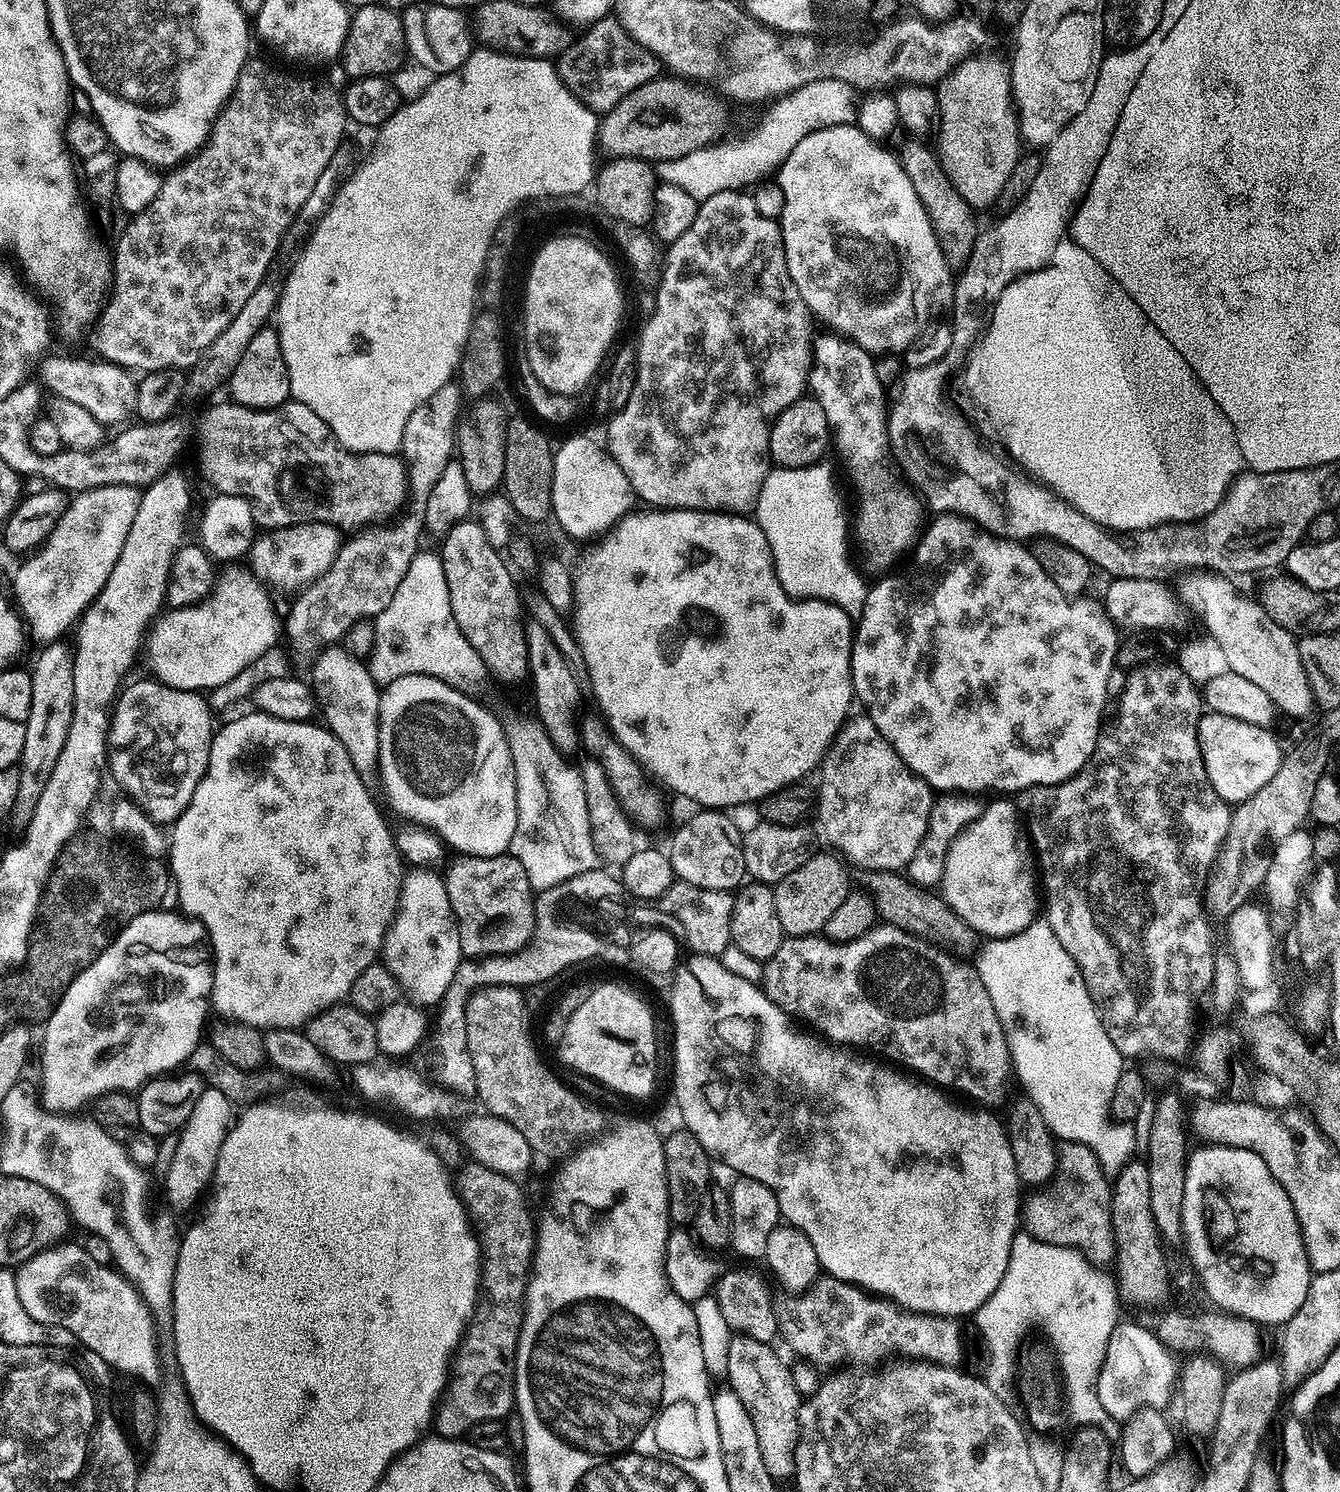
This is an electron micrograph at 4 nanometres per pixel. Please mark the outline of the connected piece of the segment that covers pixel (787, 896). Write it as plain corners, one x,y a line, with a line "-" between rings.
831,851
819,852
809,856
802,866
798,866
798,870
786,874
786,878
774,886
774,906
778,910
778,922
782,922
785,937
823,933
826,922
830,922
830,914
834,914
834,910
846,902
850,891
850,874
845,863

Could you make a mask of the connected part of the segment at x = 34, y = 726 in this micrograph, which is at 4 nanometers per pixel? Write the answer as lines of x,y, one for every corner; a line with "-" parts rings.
59,641
43,645
31,665
31,698
30,712
24,721
26,730
25,743
18,765
19,786
16,795
17,807
31,808
41,794
42,786
47,780
50,760
61,753
65,736
69,730
69,722
73,712
73,662
68,646

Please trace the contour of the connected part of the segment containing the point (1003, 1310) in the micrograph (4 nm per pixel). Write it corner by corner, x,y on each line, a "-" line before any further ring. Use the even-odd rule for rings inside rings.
1020,1230
1017,1231
1016,1236
1011,1240
1011,1248
1010,1248
1010,1261
1007,1263
1006,1274
1003,1275
1002,1282
999,1283
998,1289
995,1290
995,1294
993,1294
989,1300
988,1306
989,1309
998,1309
999,1312
992,1315
990,1320
992,1323
997,1324
999,1327
992,1327
982,1334
982,1340
987,1344
988,1348
988,1364
986,1366
985,1377
988,1383
991,1385
996,1392
1000,1394
1001,1399
1009,1399
1009,1395
1014,1395
1017,1402
1022,1406
1020,1412
1021,1415
1025,1418
1025,1421
1029,1424
1029,1427
1038,1434
1044,1436
1052,1436
1055,1432
1068,1432
1072,1428
1073,1430
1090,1426
1092,1425
1095,1428
1099,1428
1099,1430
1103,1433
1105,1437
1109,1440
1109,1443
1116,1444
1119,1443
1121,1434
1123,1429
1121,1425
1112,1419
1112,1416
1106,1414
1106,1410
1101,1406
1100,1400
1097,1398
1096,1394
1096,1378
1097,1374
1099,1374
1102,1366
1102,1362
1105,1360
1106,1354
1106,1346
1109,1345
1110,1334
1113,1333
1113,1330
1116,1328
1117,1323
1119,1321
1118,1317
1118,1302
1120,1303
1120,1298
1118,1295
1118,1286
1115,1282
1115,1279
1110,1275
1106,1274
1107,1271
1103,1269
1095,1268
1080,1252
1074,1251
1072,1248
1068,1247
1060,1247
1054,1246
1050,1243
1044,1243
1040,1239
1034,1238
1028,1232
-
1028,1318
1032,1319
1033,1322
1043,1330
1044,1333
1048,1334
1050,1337
1046,1336
1042,1340
1042,1350
1036,1350
1034,1344
1036,1342
1035,1338
1032,1336
1028,1336
1026,1338
1022,1337
1028,1332
-
1044,1392
1054,1392
1054,1395
1058,1398
1058,1404
1056,1408
1058,1410
1054,1410
1054,1414
1050,1414
1050,1418
1048,1418
1048,1424
1046,1426
1038,1426
1032,1418
1032,1412
1036,1412
1038,1408
1040,1408
1040,1400
1050,1400
1051,1398
1046,1398
1046,1396
1050,1396
1050,1394
1044,1394

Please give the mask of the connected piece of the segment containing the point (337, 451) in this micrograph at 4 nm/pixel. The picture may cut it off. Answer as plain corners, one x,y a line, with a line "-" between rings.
289,399
287,404
279,404
276,408
247,408
235,402
227,403
216,405
207,414
204,424
200,428
204,476
216,487
217,493
226,496
241,496
252,508
252,516
261,529
289,528
292,524
329,524
341,533
356,534
361,530
371,529
373,526
387,525
393,518
401,515
401,513
399,514
400,507
403,506
408,492
410,493
410,485
409,469
399,455
352,452
349,448
341,448
332,431
326,426
326,422
322,422
322,418
318,418
318,414
314,414
314,410
310,410
310,406
299,404
293,399

